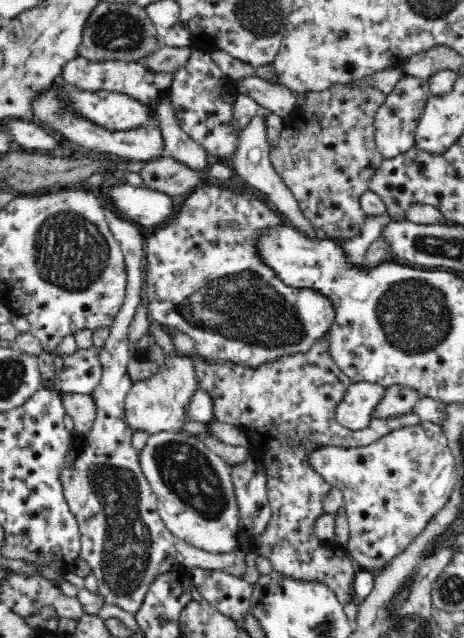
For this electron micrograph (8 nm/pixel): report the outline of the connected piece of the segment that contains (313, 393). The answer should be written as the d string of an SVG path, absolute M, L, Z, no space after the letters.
M323 337L307 354L283 356L275 362L269 362L251 368L237 363L207 363L195 355L195 370L198 388L211 395L214 402L215 420L223 424L237 426L249 439L253 456L260 460L267 473L267 500L270 504L272 517L263 534L256 540L255 551L261 557L267 558L275 571L289 579L303 582L325 583L344 605L352 601L353 580L359 568L348 556L347 550L336 542L319 543L313 535L315 520L323 515L323 502L332 486L309 465L309 454L326 446L360 447L377 442L391 431L401 430L401 427L417 426L421 423L414 410L393 418L377 418L362 430L347 430L336 422L336 408L343 400L345 392L352 383L349 377L341 372L329 355L329 342Z

